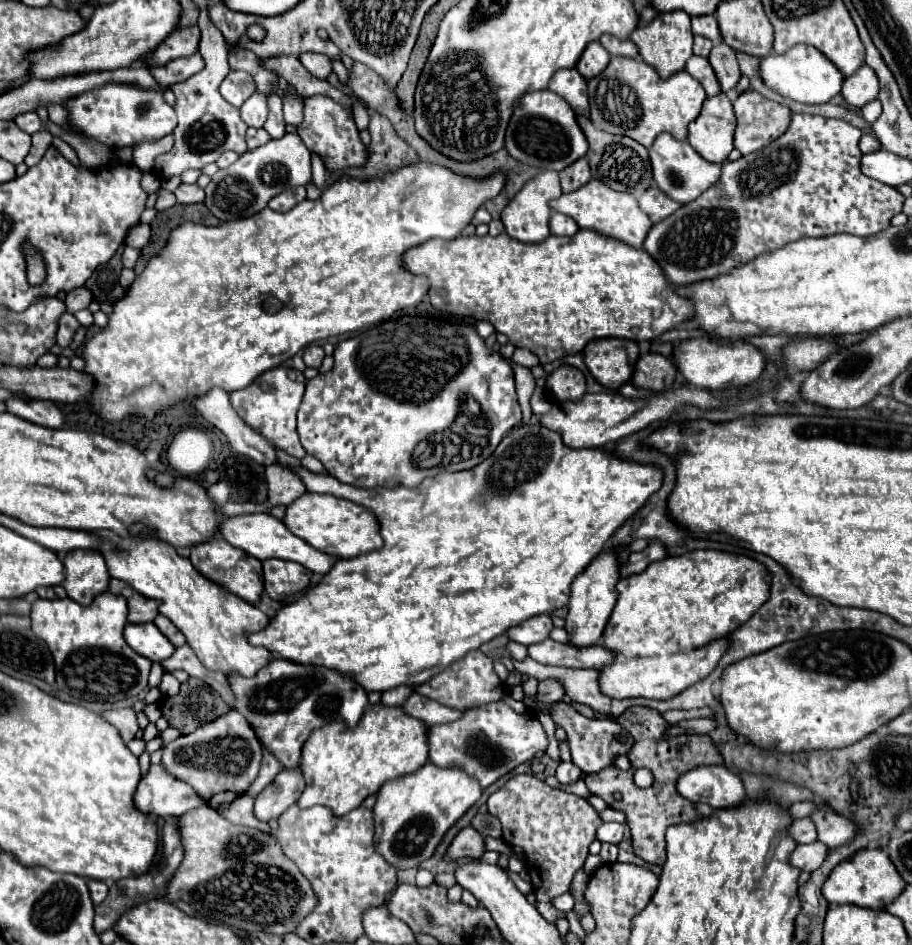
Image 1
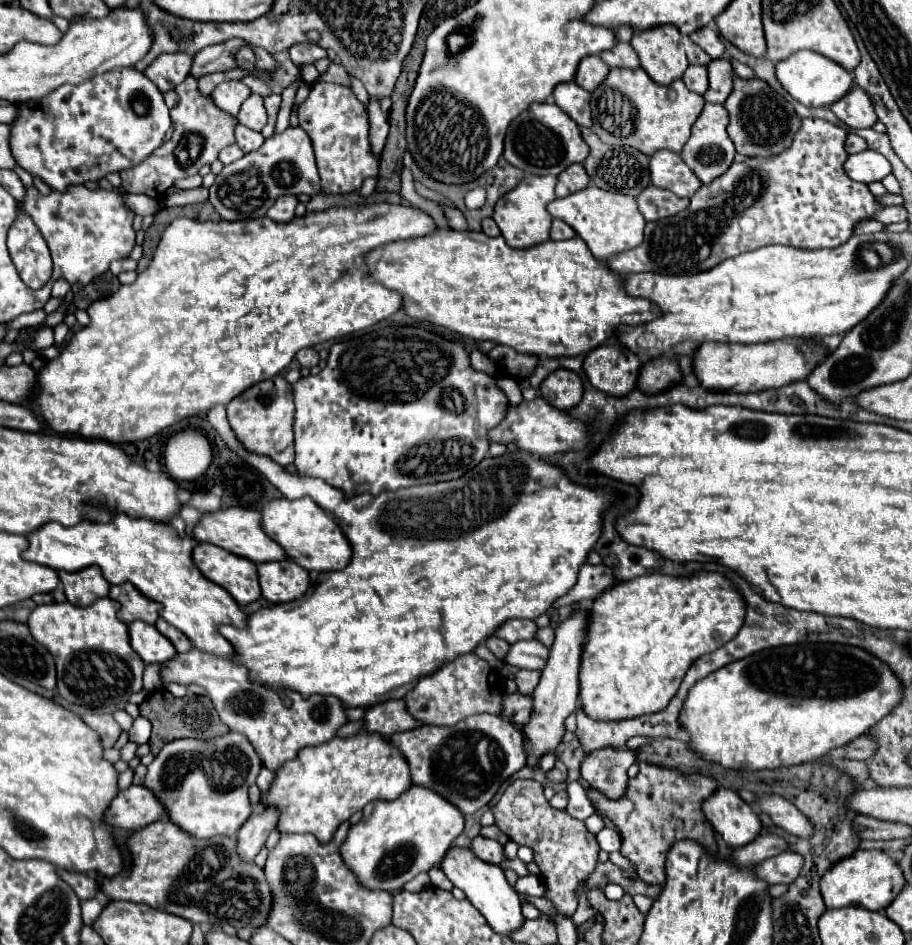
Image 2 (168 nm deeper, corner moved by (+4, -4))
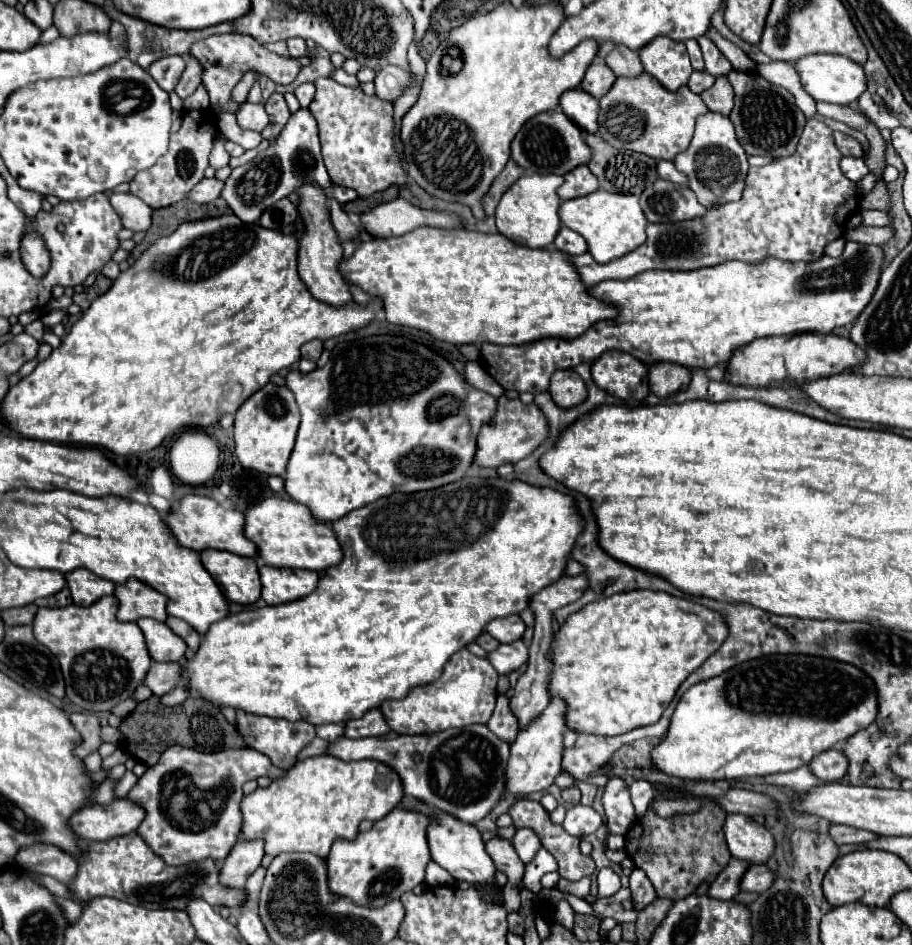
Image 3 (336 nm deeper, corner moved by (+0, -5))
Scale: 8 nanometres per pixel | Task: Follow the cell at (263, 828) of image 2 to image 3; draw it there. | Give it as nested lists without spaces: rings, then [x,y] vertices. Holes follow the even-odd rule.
[[[237,842],[223,860],[219,882],[225,888],[243,890],[247,878],[259,868],[263,858],[263,842]]]

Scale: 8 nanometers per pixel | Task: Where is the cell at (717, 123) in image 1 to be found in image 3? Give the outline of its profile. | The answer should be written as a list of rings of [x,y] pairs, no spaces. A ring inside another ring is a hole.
[[[707,112],[697,118],[695,136],[685,152],[675,158],[675,166],[689,180],[689,188],[695,192],[697,200],[705,208],[715,208],[723,202],[739,200],[745,188],[745,178],[749,170],[747,154],[735,138],[735,128],[727,116]]]

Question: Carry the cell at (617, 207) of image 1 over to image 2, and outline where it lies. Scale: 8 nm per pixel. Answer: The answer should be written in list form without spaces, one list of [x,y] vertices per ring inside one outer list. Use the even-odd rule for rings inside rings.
[[[585,187],[565,199],[555,199],[549,203],[547,209],[555,219],[565,221],[571,225],[577,235],[587,243],[591,249],[593,257],[597,259],[611,259],[617,257],[623,251],[629,251],[643,241],[643,229],[645,229],[645,219],[637,209],[637,203],[633,197],[619,195],[619,193],[609,193],[599,187]]]

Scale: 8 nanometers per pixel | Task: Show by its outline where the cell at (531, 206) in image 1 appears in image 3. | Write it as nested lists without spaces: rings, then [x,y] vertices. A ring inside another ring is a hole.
[[[531,174],[521,176],[501,198],[495,218],[499,232],[509,238],[515,244],[527,246],[527,248],[547,248],[553,244],[561,220],[559,220],[559,206],[561,198],[557,196],[557,188],[563,184],[563,176],[557,174]]]

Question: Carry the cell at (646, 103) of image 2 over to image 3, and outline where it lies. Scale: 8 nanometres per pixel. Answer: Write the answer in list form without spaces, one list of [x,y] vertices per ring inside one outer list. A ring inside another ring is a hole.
[[[645,72],[639,78],[617,78],[613,88],[599,100],[599,104],[599,132],[605,142],[611,142],[615,148],[647,154],[657,160],[673,160],[679,152],[687,150],[693,138],[695,118],[707,112],[701,96],[691,94],[687,86],[679,88],[677,92],[669,92]]]

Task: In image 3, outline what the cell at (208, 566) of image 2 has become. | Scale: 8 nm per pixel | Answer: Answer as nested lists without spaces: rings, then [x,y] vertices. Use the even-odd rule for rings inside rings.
[[[205,550],[201,562],[229,602],[253,604],[259,600],[261,580],[255,558],[243,558],[223,550]]]

